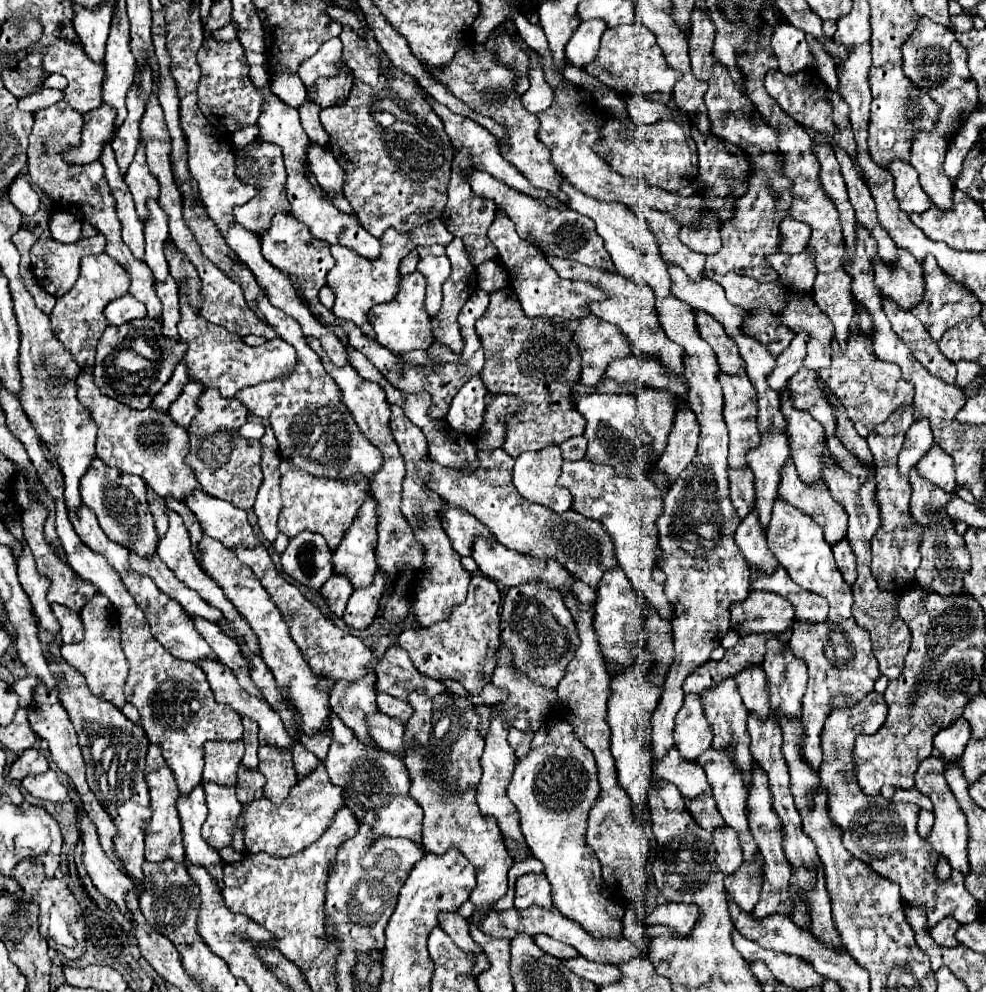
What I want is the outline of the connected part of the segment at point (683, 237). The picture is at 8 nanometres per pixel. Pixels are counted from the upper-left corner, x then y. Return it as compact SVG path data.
M704 213L706 225L700 229L680 229L680 241L688 245L692 251L708 255L720 251L720 221L716 221L716 213Z

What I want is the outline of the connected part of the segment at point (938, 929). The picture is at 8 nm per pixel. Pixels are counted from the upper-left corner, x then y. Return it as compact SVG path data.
M940 921L940 923L936 923L932 929L930 929L930 935L932 935L932 939L938 943L938 945L942 945L942 947L956 947L958 945L958 941L956 941L956 929L958 929L960 925L956 925L956 921Z

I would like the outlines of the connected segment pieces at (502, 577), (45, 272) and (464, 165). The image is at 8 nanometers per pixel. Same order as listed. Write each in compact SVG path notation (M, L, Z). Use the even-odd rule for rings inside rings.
M478 535L474 539L474 547L472 547L472 559L478 563L478 569L482 571L482 575L490 577L492 581L498 581L506 587L514 587L514 585L520 585L520 583L526 583L526 581L546 581L552 589L564 589L566 595L570 593L570 585L572 585L572 577L570 573L552 557L546 557L546 559L538 559L538 557L530 557L530 555L524 555L520 551L514 551L514 549L508 549L504 547L502 543L498 541L488 541L486 537Z
M102 233L94 235L94 237L82 237L78 239L76 243L72 245L64 245L64 243L58 243L54 239L38 239L32 249L30 249L30 257L32 257L32 273L36 277L36 281L40 283L40 287L44 287L50 295L54 297L62 297L64 293L68 293L76 279L78 279L78 273L80 273L80 259L84 255L96 255L96 253L102 253L104 251L104 245L106 245L106 239Z
M458 153L452 161L452 179L450 179L450 185L448 185L448 203L444 207L444 213L440 215L440 221L444 221L444 225L450 229L450 233L454 237L460 237L466 247L472 247L470 261L472 261L472 265L478 265L482 261L498 257L494 245L486 237L486 231L496 217L496 205L492 205L490 199L482 199L482 197L472 193L464 173L460 173L460 171L466 171L466 169L472 171L470 161L468 161L468 153Z

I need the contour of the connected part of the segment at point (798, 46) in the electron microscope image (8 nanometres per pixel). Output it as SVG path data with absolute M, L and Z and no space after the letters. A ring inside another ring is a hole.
M782 21L774 27L770 45L782 73L794 73L800 69L814 67L814 59L812 53L808 51L804 31L796 29L788 21Z

